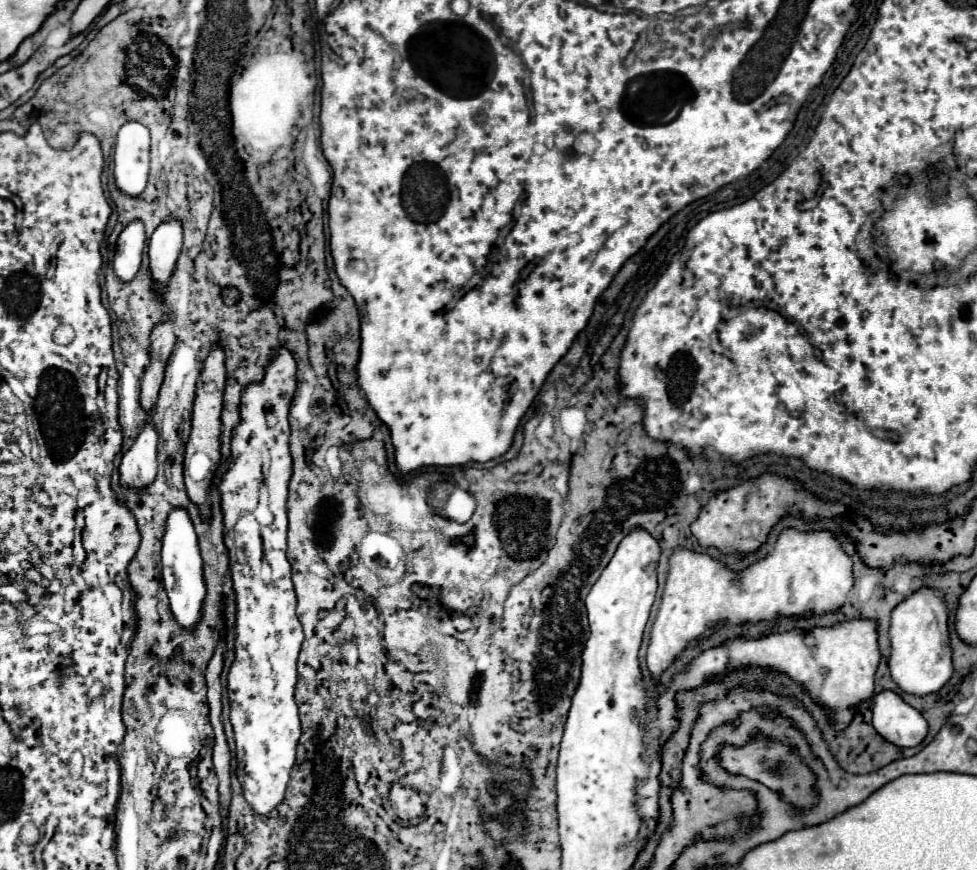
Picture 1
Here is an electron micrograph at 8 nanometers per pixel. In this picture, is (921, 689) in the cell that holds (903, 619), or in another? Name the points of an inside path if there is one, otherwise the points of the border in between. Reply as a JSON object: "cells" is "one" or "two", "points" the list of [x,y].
{"cells":"one","points":[[921,646]]}

